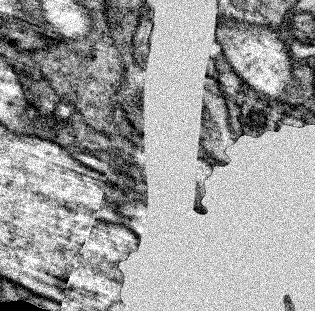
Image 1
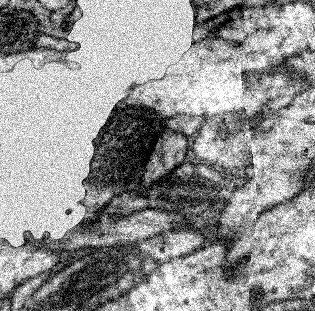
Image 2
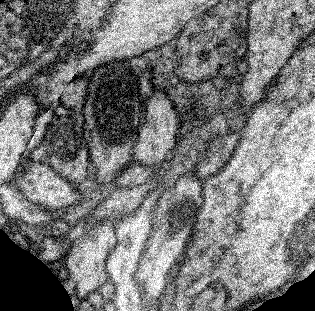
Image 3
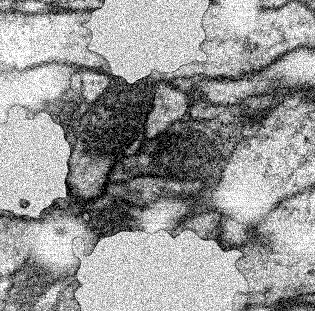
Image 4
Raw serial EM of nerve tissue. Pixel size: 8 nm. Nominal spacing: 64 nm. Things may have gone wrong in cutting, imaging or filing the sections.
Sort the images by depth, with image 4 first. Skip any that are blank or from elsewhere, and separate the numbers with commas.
4, 2, 3, 1

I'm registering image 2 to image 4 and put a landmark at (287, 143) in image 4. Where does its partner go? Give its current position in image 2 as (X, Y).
(282, 148)

